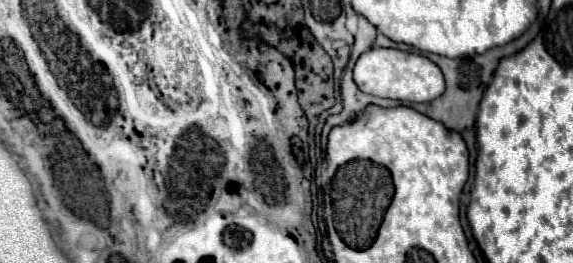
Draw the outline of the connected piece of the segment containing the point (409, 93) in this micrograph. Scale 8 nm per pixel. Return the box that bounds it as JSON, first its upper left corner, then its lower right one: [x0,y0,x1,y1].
[354,48,444,102]

